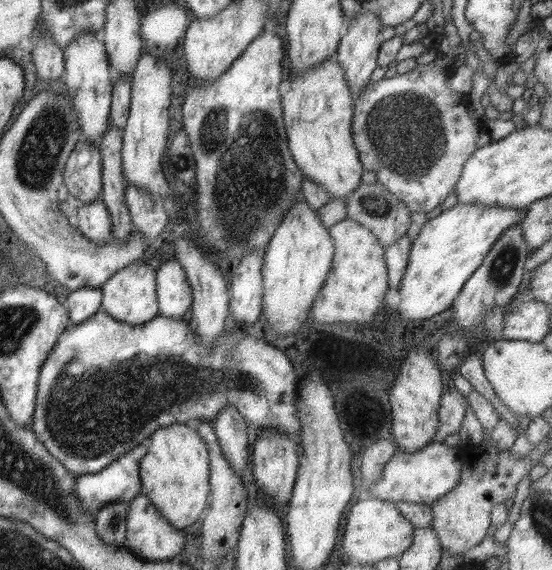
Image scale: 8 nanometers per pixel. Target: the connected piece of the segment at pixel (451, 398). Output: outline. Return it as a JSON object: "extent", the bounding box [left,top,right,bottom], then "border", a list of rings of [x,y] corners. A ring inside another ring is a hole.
{"extent":[433,388,467,443],"border":[[[457,388],[443,395],[438,408],[439,426],[433,437],[435,443],[443,443],[449,434],[461,430],[467,404],[466,397]]]}

